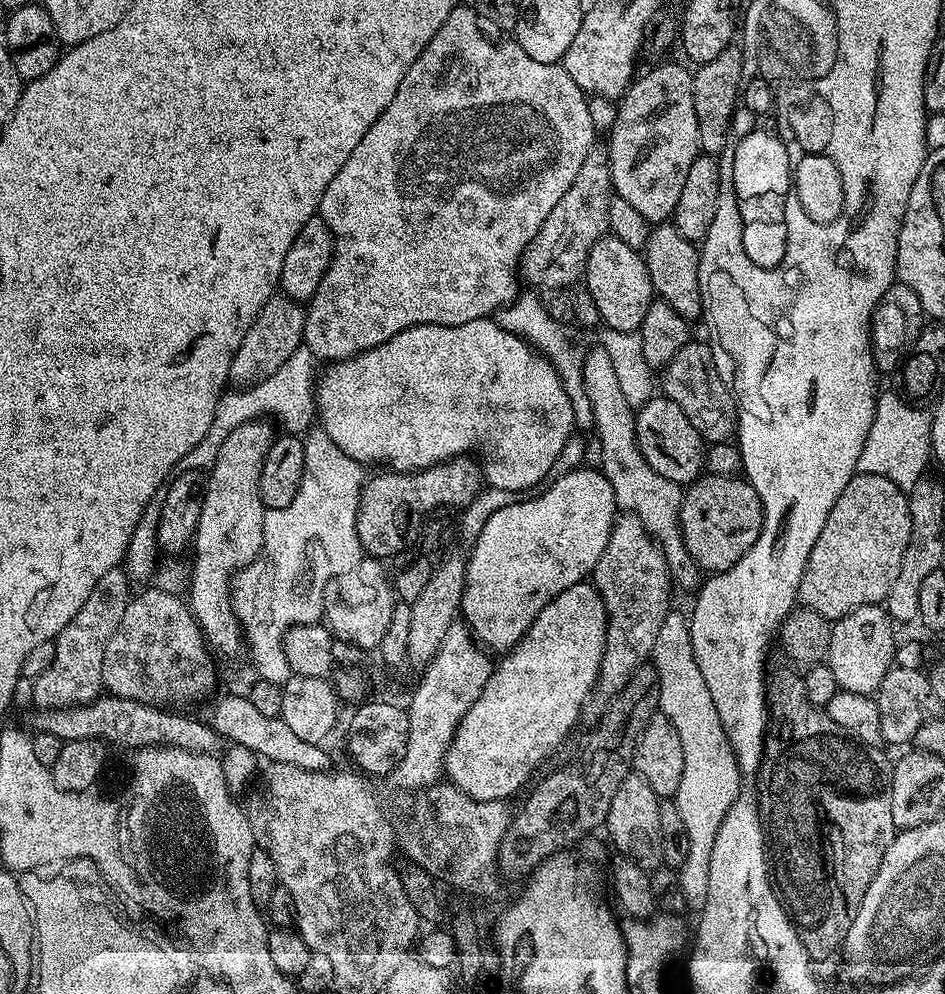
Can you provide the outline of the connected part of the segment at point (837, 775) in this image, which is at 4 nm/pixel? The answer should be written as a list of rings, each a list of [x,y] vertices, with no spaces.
[[[769,671],[764,681],[764,699],[768,701],[768,727],[764,729],[764,761],[760,764],[759,773],[754,780],[756,783],[754,795],[760,810],[760,822],[764,826],[766,848],[770,853],[770,876],[780,897],[780,904],[788,915],[788,921],[794,926],[798,942],[802,942],[809,960],[819,962],[841,951],[846,934],[852,925],[852,915],[858,910],[882,862],[882,854],[886,854],[890,842],[894,842],[898,829],[894,826],[894,814],[890,810],[890,795],[885,785],[884,788],[880,785],[880,780],[876,777],[876,768],[864,753],[867,751],[847,735],[841,734],[827,711],[821,710],[814,702],[810,702],[810,698],[806,698],[804,677],[799,671],[796,672]]]

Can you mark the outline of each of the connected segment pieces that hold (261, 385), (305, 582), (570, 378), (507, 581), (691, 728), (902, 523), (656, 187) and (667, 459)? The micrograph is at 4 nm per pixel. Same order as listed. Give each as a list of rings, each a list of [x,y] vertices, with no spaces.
[[[302,346],[298,350],[294,350],[294,354],[290,354],[290,358],[286,358],[286,362],[282,362],[282,366],[278,366],[278,370],[274,370],[274,374],[270,374],[270,378],[251,386],[241,387],[239,390],[225,391],[218,402],[216,416],[212,420],[206,438],[202,438],[202,442],[198,442],[198,446],[194,446],[192,456],[195,459],[205,460],[205,462],[216,460],[218,450],[222,450],[222,442],[226,442],[229,434],[238,430],[238,426],[242,426],[248,420],[258,420],[268,414],[264,412],[276,412],[277,418],[284,423],[283,431],[285,433],[304,434],[304,431],[314,424],[318,416],[316,410],[318,368],[315,366],[317,367],[312,351]]]
[[[321,435],[320,439],[320,520],[312,520],[308,513],[308,504],[304,498],[285,508],[269,508],[264,513],[264,544],[260,555],[253,564],[248,564],[236,573],[232,582],[232,608],[240,619],[244,630],[247,651],[260,660],[261,673],[288,672],[284,635],[296,624],[319,624],[324,616],[323,591],[326,582],[335,575],[354,572],[361,567],[366,553],[358,536],[358,518],[360,498],[366,483],[365,465],[354,458],[342,454],[330,438]]]
[[[536,294],[532,295],[534,296],[517,295],[516,299],[510,301],[505,308],[500,308],[494,313],[495,322],[498,326],[502,326],[502,330],[510,330],[510,334],[521,336],[527,344],[532,345],[541,356],[545,356],[556,367],[556,373],[564,383],[564,389],[572,403],[576,428],[584,430],[582,428],[588,427],[589,429],[594,424],[594,420],[590,400],[584,393],[585,353],[580,352],[579,346],[568,337],[569,329],[550,316],[541,297]]]
[[[581,466],[565,476],[556,476],[547,485],[549,488],[533,500],[516,498],[511,504],[502,506],[502,510],[494,510],[494,514],[486,518],[486,526],[475,533],[472,554],[466,558],[468,569],[459,615],[476,643],[489,653],[511,652],[512,647],[528,633],[529,626],[534,618],[538,618],[540,611],[554,597],[562,594],[562,590],[585,583],[596,569],[598,558],[602,558],[602,550],[606,550],[618,509],[614,490],[603,471],[599,467],[588,467]]]
[[[676,610],[668,611],[662,626],[658,626],[658,642],[654,642],[650,664],[660,679],[659,711],[670,718],[674,730],[678,730],[684,755],[682,782],[678,782],[674,797],[688,849],[678,869],[680,888],[689,905],[700,906],[710,884],[710,850],[714,848],[714,838],[718,834],[718,826],[722,826],[722,818],[726,818],[732,803],[742,795],[742,777],[730,742],[722,730],[718,710],[714,710],[714,698],[710,698],[702,670],[698,670],[689,623],[685,613],[683,616]]]
[[[866,473],[853,475],[846,490],[838,494],[838,502],[834,502],[834,510],[830,510],[830,518],[826,518],[826,526],[822,526],[822,534],[818,534],[814,550],[810,550],[810,558],[802,574],[799,603],[822,614],[822,618],[830,622],[840,620],[862,606],[883,605],[890,594],[890,586],[894,586],[894,581],[902,570],[902,558],[910,541],[908,502],[906,492],[890,482],[889,478]]]
[[[660,64],[657,68],[652,68],[644,77],[637,79],[632,87],[628,89],[626,95],[619,101],[620,109],[616,112],[616,117],[612,120],[612,133],[608,136],[606,151],[608,156],[608,166],[612,174],[612,186],[617,197],[625,199],[630,205],[638,210],[642,217],[648,220],[652,226],[659,226],[665,222],[671,221],[674,210],[678,206],[678,197],[682,194],[682,186],[686,182],[686,173],[690,166],[694,166],[696,157],[701,155],[700,139],[698,138],[698,118],[694,114],[694,94],[692,93],[691,71],[687,72],[680,64]]]
[[[663,394],[653,395],[636,412],[636,443],[646,462],[662,478],[670,478],[670,482],[687,486],[694,480],[699,480],[704,467],[706,441],[694,430],[690,418],[682,414],[682,406],[669,400]]]

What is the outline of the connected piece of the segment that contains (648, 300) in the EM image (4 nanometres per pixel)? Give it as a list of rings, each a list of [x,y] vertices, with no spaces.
[[[604,235],[589,250],[582,280],[588,283],[587,295],[591,296],[594,306],[598,306],[601,321],[611,331],[639,333],[642,318],[646,318],[646,310],[650,310],[654,299],[650,274],[639,251],[626,246],[614,235]]]

